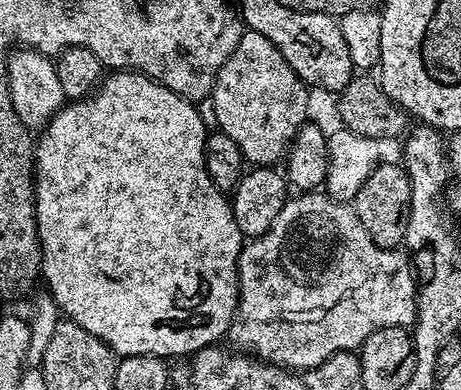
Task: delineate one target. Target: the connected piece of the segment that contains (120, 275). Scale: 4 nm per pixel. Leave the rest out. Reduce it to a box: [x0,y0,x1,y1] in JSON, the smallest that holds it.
[34,70,244,358]

